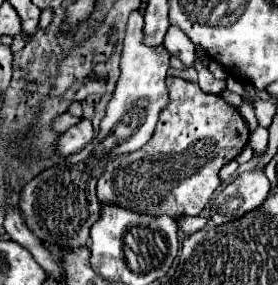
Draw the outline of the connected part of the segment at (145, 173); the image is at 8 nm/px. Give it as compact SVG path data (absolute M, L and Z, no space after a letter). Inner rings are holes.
M169 76L167 86L171 102L159 114L151 140L137 152L107 162L97 180L97 196L101 202L119 202L119 206L141 214L199 216L221 184L219 170L247 146L249 128L239 110L221 96L205 94L197 84L183 78Z

